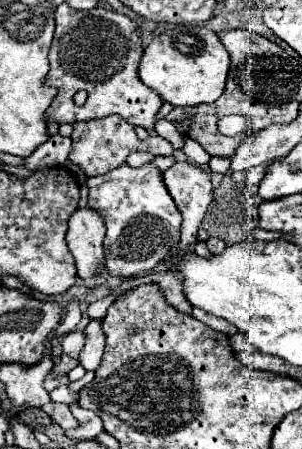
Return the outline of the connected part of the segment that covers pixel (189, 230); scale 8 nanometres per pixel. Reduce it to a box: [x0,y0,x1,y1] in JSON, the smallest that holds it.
[162,162,212,246]

